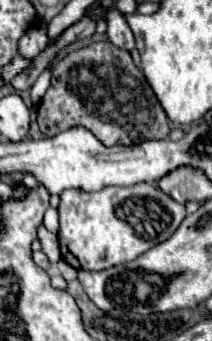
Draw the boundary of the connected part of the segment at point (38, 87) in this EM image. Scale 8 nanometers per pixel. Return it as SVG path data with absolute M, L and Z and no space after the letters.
M48 66L38 77L33 87L30 89L30 96L32 106L37 108L43 95L50 86L51 81L51 67Z

